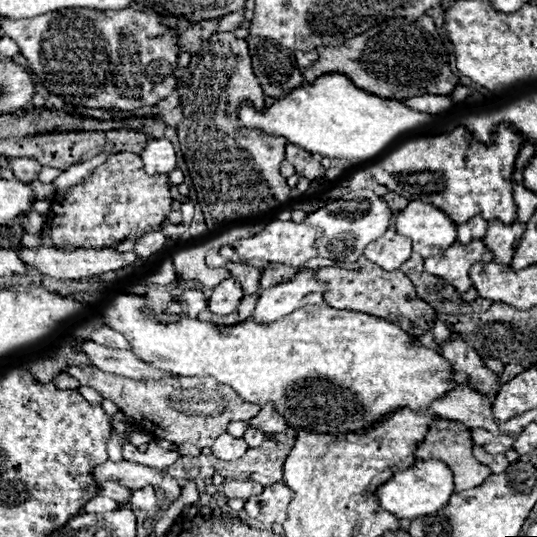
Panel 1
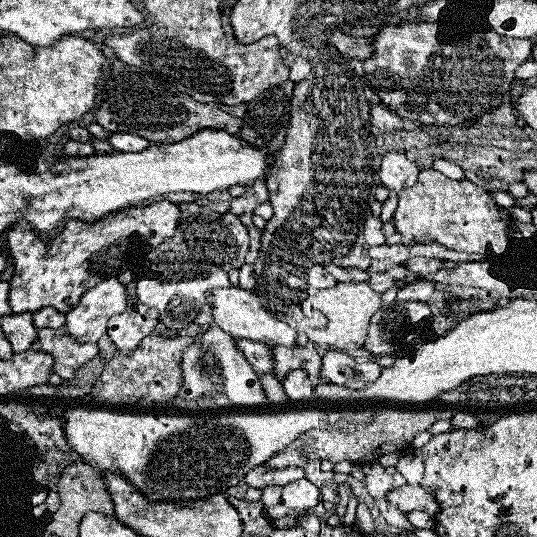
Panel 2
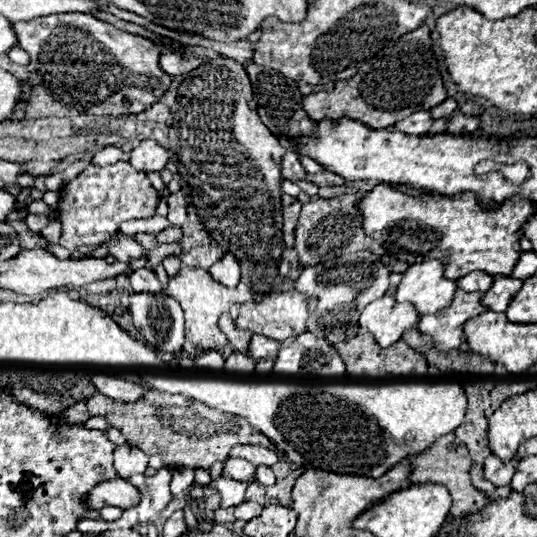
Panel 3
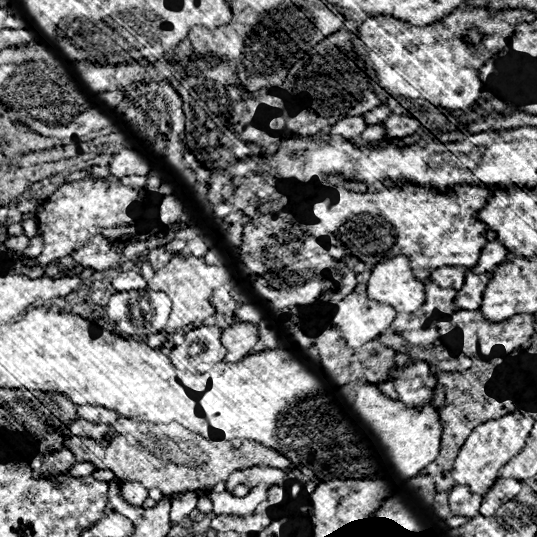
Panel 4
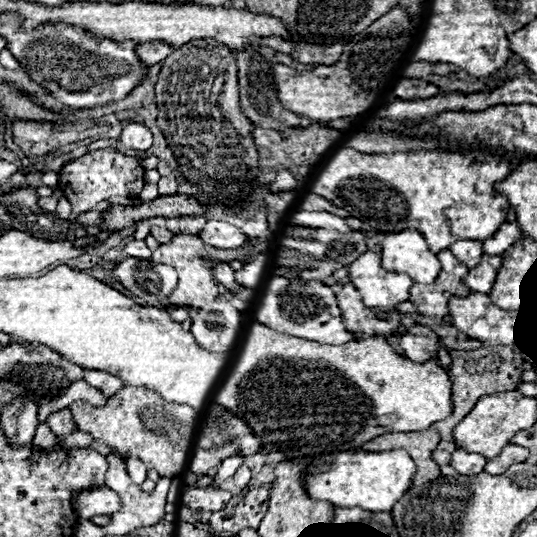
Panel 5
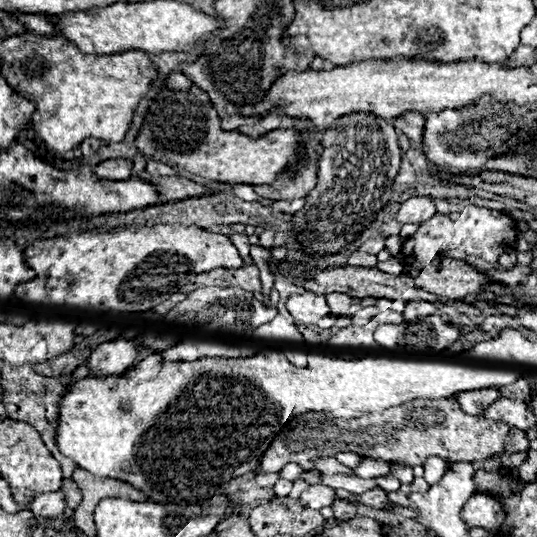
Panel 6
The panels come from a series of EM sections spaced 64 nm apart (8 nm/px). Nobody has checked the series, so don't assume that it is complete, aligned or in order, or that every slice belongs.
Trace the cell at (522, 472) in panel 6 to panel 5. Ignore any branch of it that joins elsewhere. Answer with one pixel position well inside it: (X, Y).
(43, 438)

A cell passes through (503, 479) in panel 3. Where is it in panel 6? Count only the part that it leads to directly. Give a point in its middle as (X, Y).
(46, 505)

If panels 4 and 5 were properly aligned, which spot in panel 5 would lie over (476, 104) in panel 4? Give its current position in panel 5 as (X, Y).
(508, 72)

